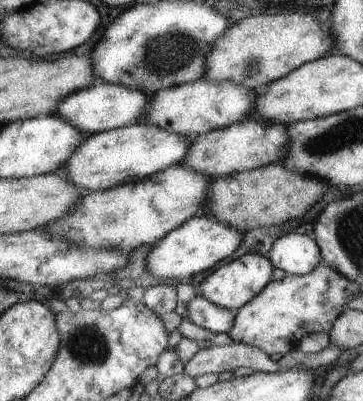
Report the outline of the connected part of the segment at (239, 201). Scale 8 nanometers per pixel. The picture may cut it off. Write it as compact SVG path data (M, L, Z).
M280 162L236 173L232 177L219 176L213 180L208 203L201 213L212 213L226 225L234 225L244 232L262 226L279 226L286 221L300 218L320 201L329 187L328 181L308 173L286 169Z

